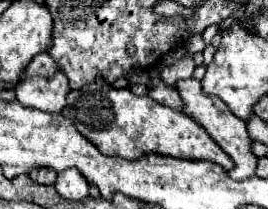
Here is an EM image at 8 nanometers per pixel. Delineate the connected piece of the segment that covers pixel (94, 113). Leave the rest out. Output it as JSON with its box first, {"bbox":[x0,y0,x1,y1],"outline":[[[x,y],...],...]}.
{"bbox":[60,76,234,170],"outline":[[[98,76],[94,84],[72,90],[66,102],[66,108],[62,108],[60,114],[66,116],[74,128],[92,140],[104,154],[118,154],[122,158],[134,160],[142,154],[156,152],[174,158],[206,158],[224,166],[224,170],[234,166],[230,156],[226,156],[226,152],[222,152],[222,148],[210,140],[210,134],[200,124],[194,124],[190,116],[170,110],[168,106],[150,100],[150,96],[136,96],[128,88],[114,88],[112,84],[106,84],[102,76]]]}

